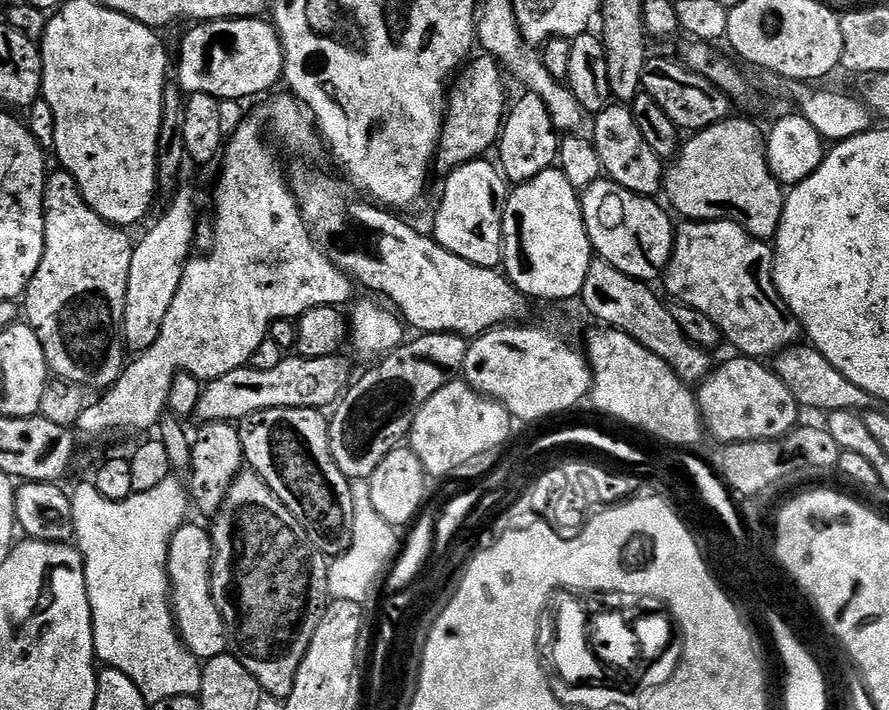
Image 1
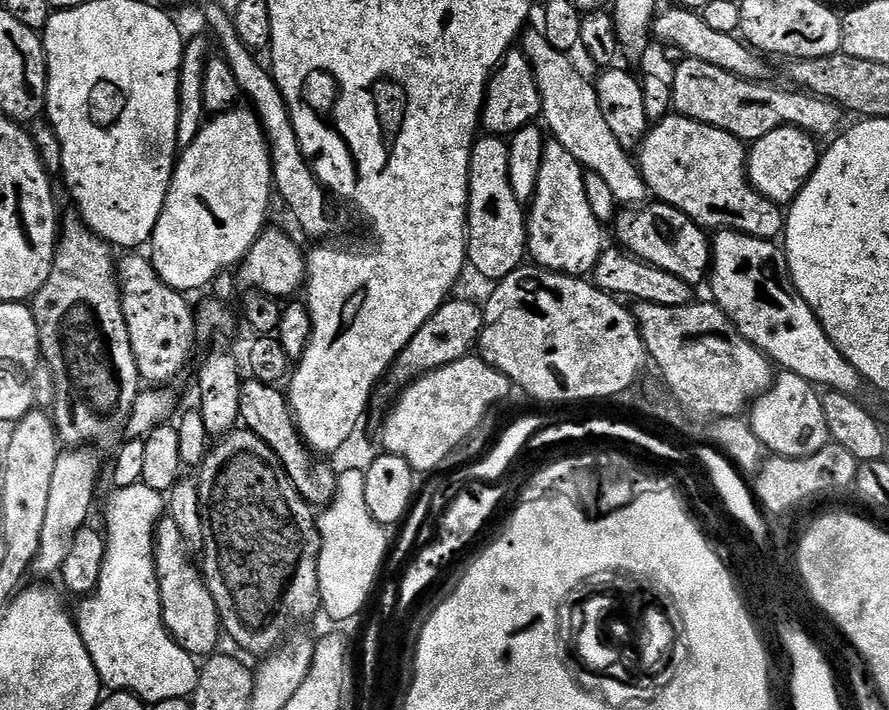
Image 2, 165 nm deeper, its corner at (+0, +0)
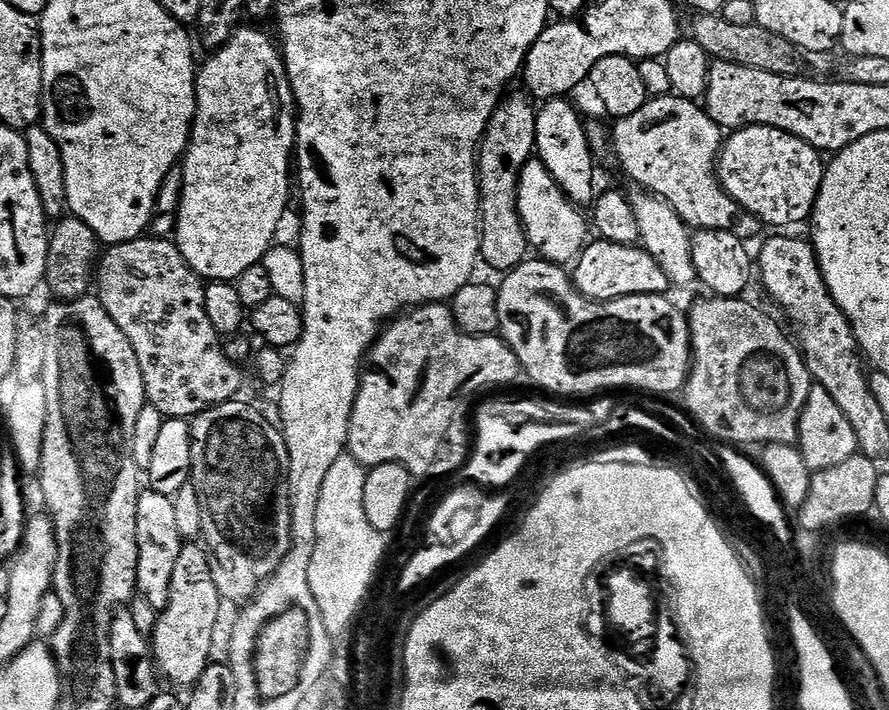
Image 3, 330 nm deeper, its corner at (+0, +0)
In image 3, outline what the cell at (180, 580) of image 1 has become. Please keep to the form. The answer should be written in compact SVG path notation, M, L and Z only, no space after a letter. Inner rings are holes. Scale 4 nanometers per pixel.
M151 490L139 493L137 502L138 566L136 586L139 595L150 607L163 610L171 594L171 575L185 541L178 530L178 514L174 514L173 497Z

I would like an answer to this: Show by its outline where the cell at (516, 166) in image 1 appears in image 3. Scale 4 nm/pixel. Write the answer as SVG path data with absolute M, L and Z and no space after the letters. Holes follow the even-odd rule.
M539 158L528 160L522 170L516 191L516 209L520 215L520 225L528 239L529 249L551 264L564 266L567 265L567 260L575 261L589 243L589 217L580 213L583 211L561 190L550 170L546 170Z

